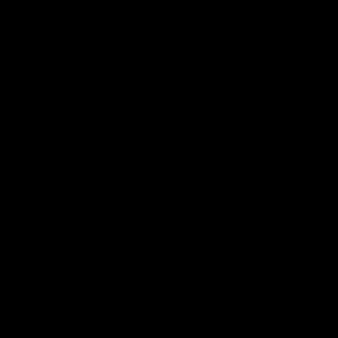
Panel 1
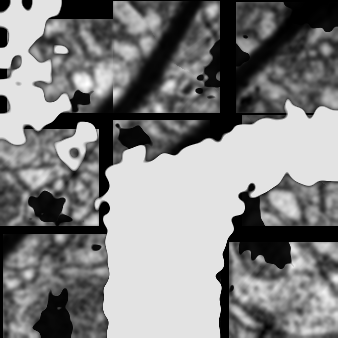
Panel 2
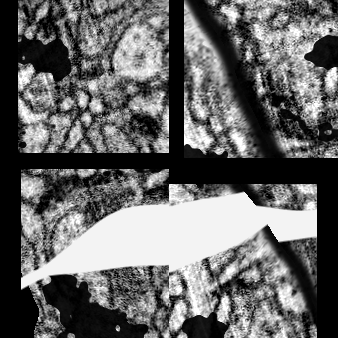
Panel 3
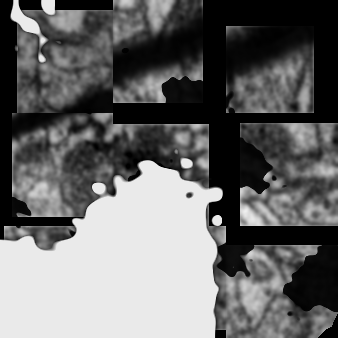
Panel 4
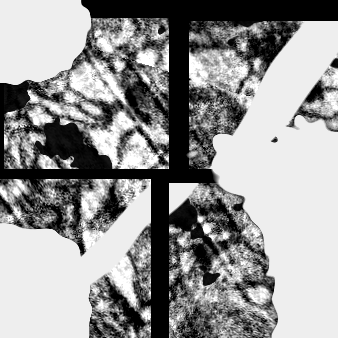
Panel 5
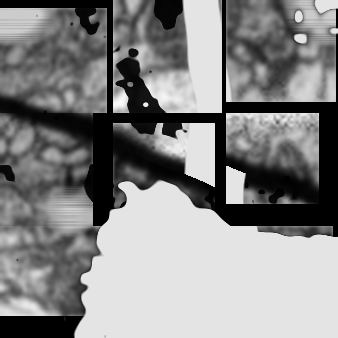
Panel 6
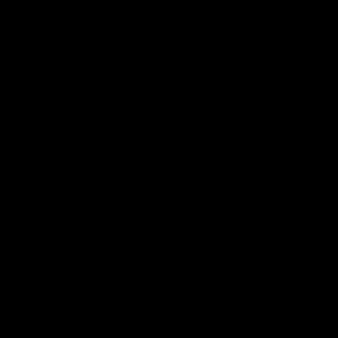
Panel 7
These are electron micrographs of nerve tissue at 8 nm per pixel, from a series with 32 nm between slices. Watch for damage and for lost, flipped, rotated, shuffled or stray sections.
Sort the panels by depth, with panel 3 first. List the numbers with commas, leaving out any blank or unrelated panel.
3, 4, 6, 5, 2

